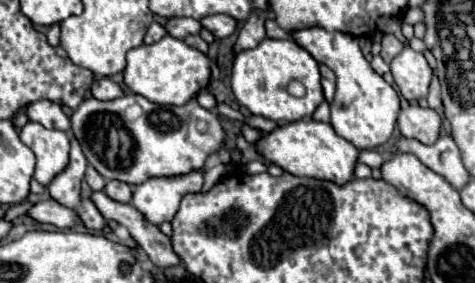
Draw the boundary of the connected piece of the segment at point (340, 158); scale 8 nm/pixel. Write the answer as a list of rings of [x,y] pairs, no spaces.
[[[300,119],[292,123],[282,123],[268,135],[262,135],[256,143],[254,149],[258,155],[268,159],[270,163],[280,165],[284,171],[296,175],[296,177],[314,177],[314,179],[326,179],[334,181],[338,185],[348,183],[356,165],[358,149],[348,143],[344,137],[340,137],[332,125],[320,123],[314,119]]]

